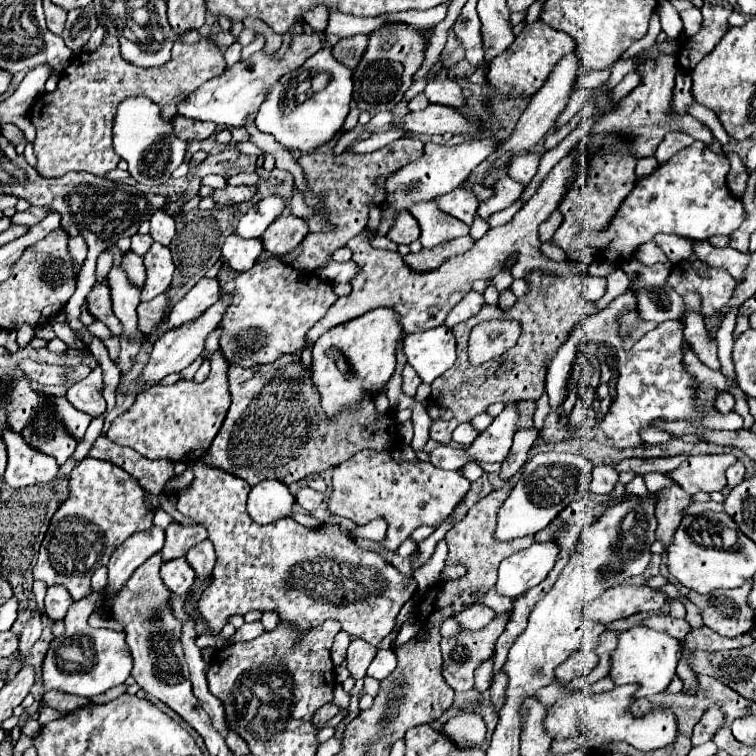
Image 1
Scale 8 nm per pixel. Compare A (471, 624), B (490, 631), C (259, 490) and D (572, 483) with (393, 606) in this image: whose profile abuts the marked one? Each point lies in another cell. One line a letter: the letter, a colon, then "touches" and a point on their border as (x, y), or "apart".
A: apart
B: apart
C: touches (254, 520)
D: apart

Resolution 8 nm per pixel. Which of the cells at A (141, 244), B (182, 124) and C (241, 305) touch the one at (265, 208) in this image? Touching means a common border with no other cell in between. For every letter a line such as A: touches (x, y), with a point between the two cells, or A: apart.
A: apart
B: apart
C: apart

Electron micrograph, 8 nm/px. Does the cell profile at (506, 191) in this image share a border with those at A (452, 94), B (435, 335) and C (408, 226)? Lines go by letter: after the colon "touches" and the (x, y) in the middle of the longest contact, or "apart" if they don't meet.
A: apart
B: apart
C: apart

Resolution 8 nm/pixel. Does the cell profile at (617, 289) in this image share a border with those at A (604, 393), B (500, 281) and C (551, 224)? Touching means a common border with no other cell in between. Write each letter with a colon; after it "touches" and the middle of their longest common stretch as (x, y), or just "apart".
A: touches (612, 299)
B: apart
C: apart

